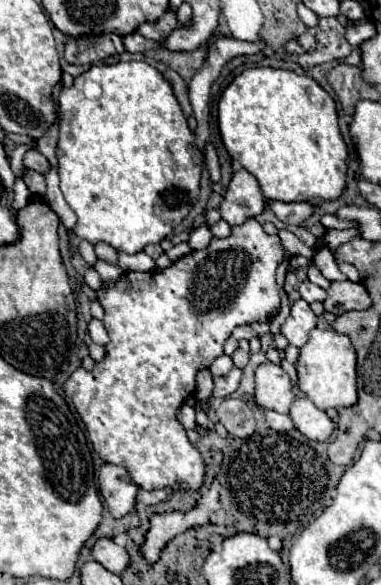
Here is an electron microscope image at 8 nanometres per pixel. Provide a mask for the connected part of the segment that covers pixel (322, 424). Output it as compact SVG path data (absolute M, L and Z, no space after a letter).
M309 398L295 400L289 416L295 428L309 440L325 442L333 434L331 418L323 410L319 410Z

